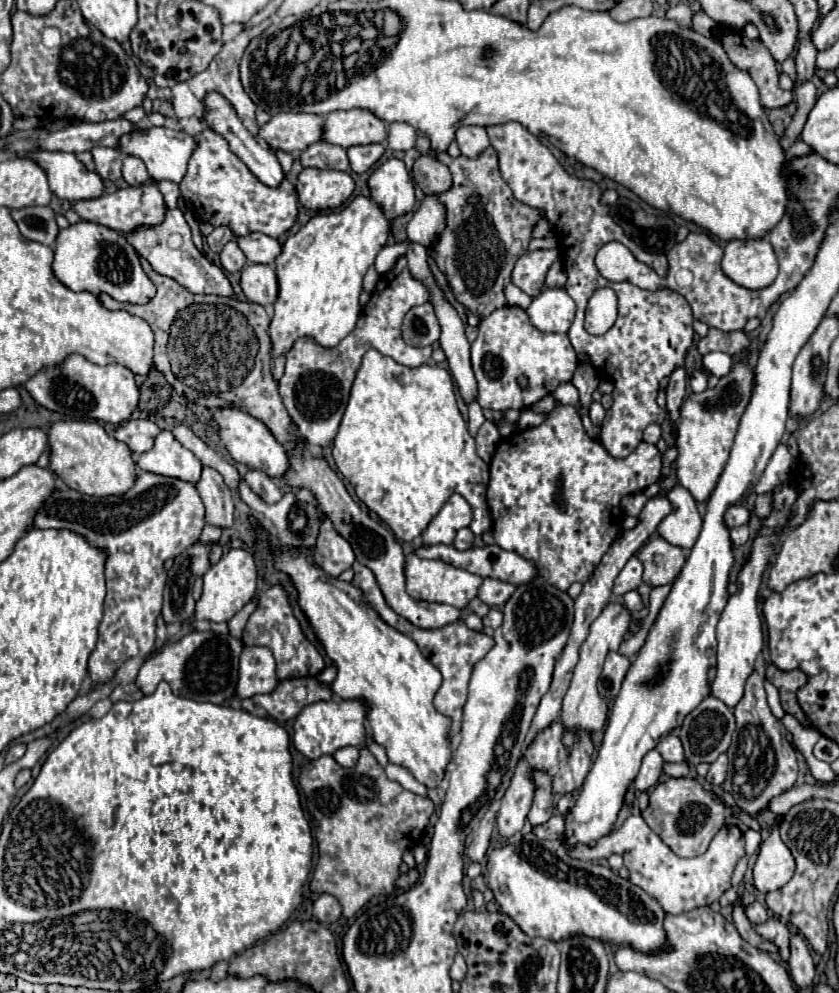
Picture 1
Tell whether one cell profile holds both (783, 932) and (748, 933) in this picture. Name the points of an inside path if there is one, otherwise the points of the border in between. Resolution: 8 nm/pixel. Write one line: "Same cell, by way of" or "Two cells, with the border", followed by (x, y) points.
Two cells, with the border (754, 925), (755, 931), (761, 937), (763, 937), (763, 939), (766, 939), (768, 942), (774, 943), (777, 946), (778, 954), (776, 956)

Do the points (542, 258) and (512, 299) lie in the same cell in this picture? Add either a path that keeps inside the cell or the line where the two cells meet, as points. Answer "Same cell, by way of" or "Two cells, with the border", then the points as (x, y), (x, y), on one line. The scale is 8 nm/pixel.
Two cells, with the border (512, 282), (517, 287), (519, 287), (521, 291), (524, 291), (527, 295), (529, 295), (529, 297), (532, 298)

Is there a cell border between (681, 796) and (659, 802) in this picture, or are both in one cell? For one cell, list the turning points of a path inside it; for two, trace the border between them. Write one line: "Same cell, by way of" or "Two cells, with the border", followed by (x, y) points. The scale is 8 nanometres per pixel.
Same cell, by way of (668, 805)

